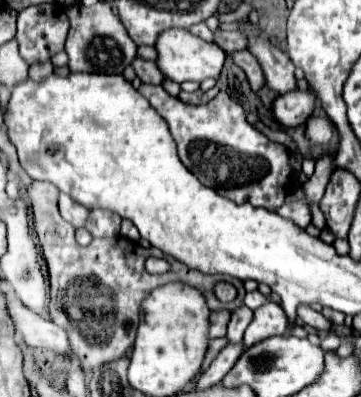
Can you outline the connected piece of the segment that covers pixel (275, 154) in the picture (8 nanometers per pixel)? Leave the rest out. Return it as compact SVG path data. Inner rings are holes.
M140 84L138 92L154 106L154 110L168 122L170 134L176 140L182 164L204 184L230 198L236 204L250 202L266 210L276 210L284 204L292 170L288 166L288 148L268 140L262 132L246 122L240 104L232 102L226 92L202 106L184 104L170 96L162 86Z

